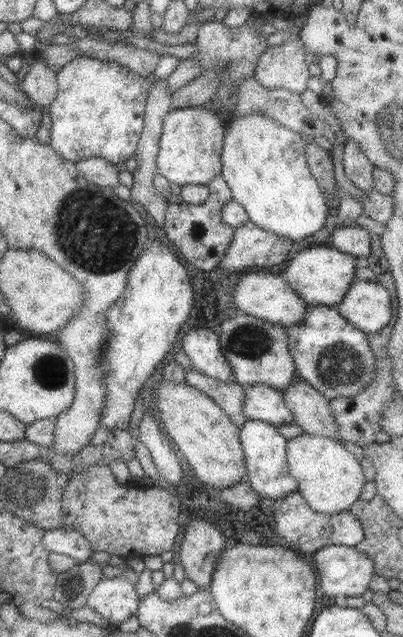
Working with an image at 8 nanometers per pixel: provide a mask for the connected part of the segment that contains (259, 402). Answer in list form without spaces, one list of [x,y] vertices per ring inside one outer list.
[[[255,384],[246,390],[245,417],[248,420],[265,421],[275,427],[293,424],[293,412],[284,400],[284,390],[267,384]]]

